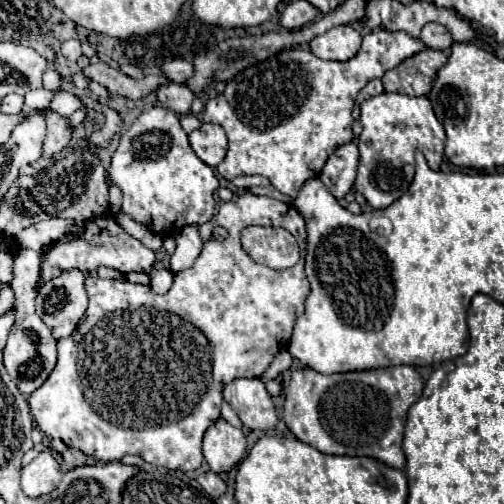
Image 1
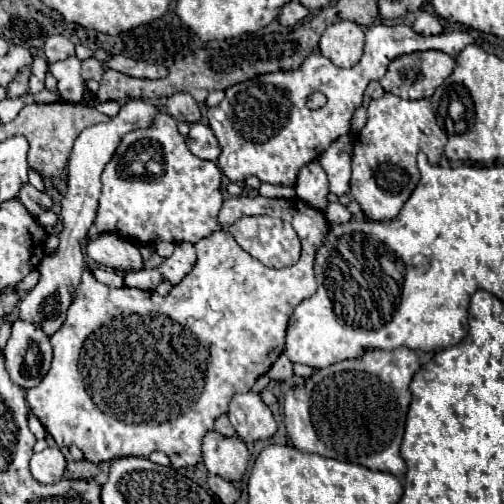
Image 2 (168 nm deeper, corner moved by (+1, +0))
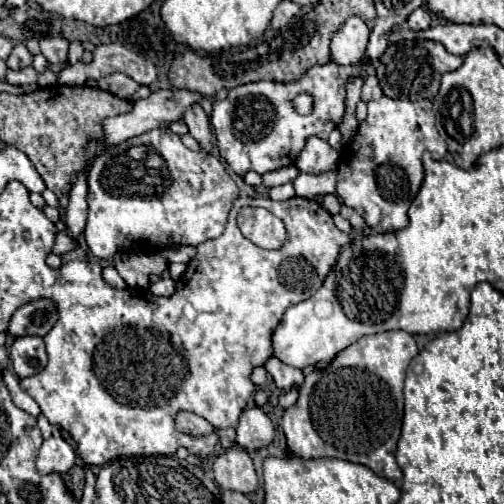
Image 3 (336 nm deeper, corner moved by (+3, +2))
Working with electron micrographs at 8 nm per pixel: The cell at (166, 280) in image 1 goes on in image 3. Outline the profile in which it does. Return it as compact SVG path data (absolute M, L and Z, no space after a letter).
M160 277L150 285L150 293L156 297L170 297L174 293L174 281L170 277Z

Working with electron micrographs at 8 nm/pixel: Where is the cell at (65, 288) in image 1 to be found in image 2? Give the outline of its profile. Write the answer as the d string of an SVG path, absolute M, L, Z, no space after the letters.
M130 99L116 117L112 117L108 123L86 127L74 143L74 149L68 161L68 187L60 201L60 207L62 207L60 217L62 217L62 227L64 227L58 235L60 245L54 257L42 259L42 263L38 265L38 271L42 273L42 277L38 285L32 291L28 291L28 295L22 299L20 315L18 315L22 321L30 321L38 325L46 335L52 335L62 327L66 319L66 311L72 303L74 291L80 283L80 275L86 263L86 257L82 253L82 241L86 239L86 233L96 219L96 209L98 209L98 199L100 199L100 189L102 189L100 175L106 163L112 159L122 137L130 131L150 127L154 121L154 115L156 115L156 107L152 103L146 103L142 99Z

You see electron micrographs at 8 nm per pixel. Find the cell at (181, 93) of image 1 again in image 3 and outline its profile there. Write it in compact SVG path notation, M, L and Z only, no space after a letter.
M194 103L190 105L186 111L184 111L184 123L188 125L190 129L190 135L202 145L202 151L210 151L212 145L212 131L210 131L210 121L208 121L208 115L204 113L202 105L200 103Z

